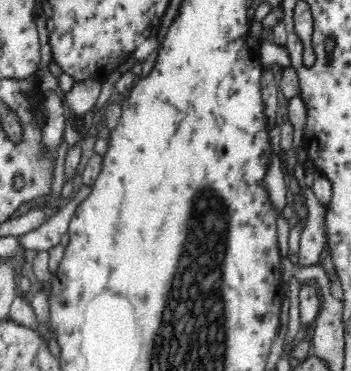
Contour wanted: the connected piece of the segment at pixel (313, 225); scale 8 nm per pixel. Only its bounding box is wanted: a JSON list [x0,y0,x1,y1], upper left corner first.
[296,186,326,267]

